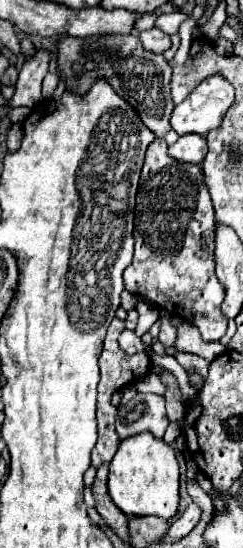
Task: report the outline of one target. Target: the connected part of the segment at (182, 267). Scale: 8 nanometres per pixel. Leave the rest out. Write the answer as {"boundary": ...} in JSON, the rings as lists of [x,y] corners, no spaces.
{"boundary":[[[155,138],[145,154],[145,164],[141,172],[141,184],[137,192],[135,206],[135,258],[123,272],[125,290],[139,296],[149,296],[157,308],[167,310],[173,316],[181,316],[195,324],[203,340],[213,342],[225,334],[227,318],[221,314],[221,302],[225,298],[225,288],[219,284],[213,272],[213,240],[215,240],[215,218],[213,204],[203,182],[203,172],[199,164],[177,162],[167,154],[167,142]]]}

